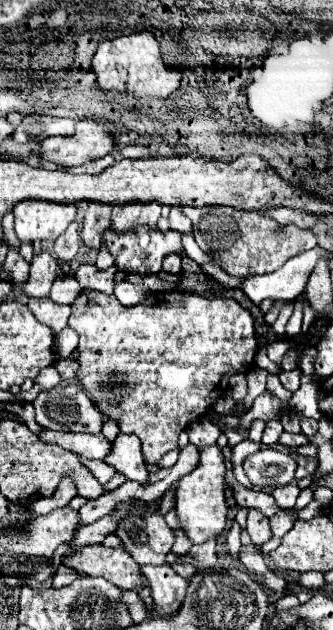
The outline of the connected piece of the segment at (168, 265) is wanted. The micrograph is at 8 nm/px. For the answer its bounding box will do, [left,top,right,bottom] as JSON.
[162,256,182,276]

